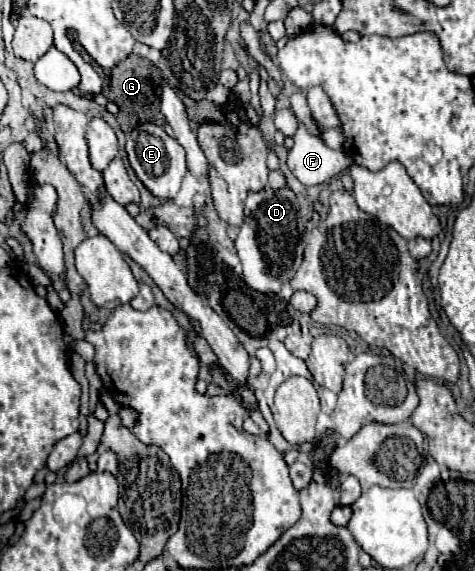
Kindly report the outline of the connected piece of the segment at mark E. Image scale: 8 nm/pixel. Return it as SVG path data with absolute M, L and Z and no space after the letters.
M141 122L129 134L125 150L127 150L129 164L135 170L137 178L145 184L145 188L153 196L163 198L163 200L173 200L177 196L177 192L181 188L181 182L187 174L185 150L181 148L181 144L177 140L167 136L165 130L161 126L157 126L155 122Z

